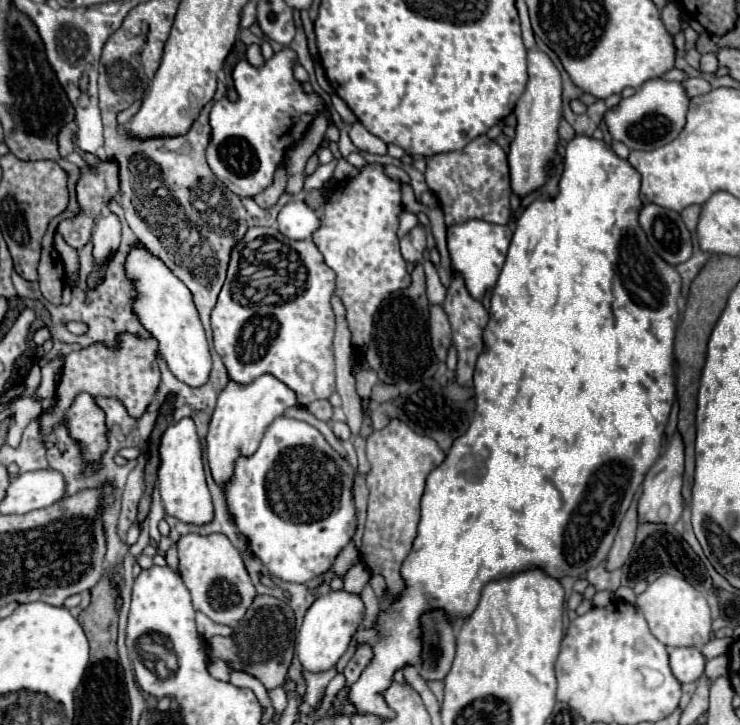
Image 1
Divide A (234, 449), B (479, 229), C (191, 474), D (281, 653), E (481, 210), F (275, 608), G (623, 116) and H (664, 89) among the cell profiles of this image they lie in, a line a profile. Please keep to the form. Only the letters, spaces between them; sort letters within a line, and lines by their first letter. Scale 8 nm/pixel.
A
B
C
D F
E
G H

